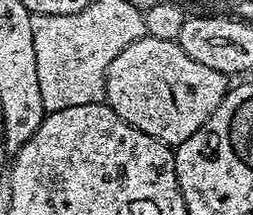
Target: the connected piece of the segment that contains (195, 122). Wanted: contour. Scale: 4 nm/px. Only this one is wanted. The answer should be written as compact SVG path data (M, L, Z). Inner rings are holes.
M144 35L142 39L135 40L114 62L110 62L110 70L104 79L104 100L130 126L142 130L142 134L150 134L150 138L161 140L163 144L178 146L194 134L218 110L230 87L229 77L218 70L210 70L210 66L202 66L202 62L194 62L186 50L180 48L174 40L159 40L153 36Z

